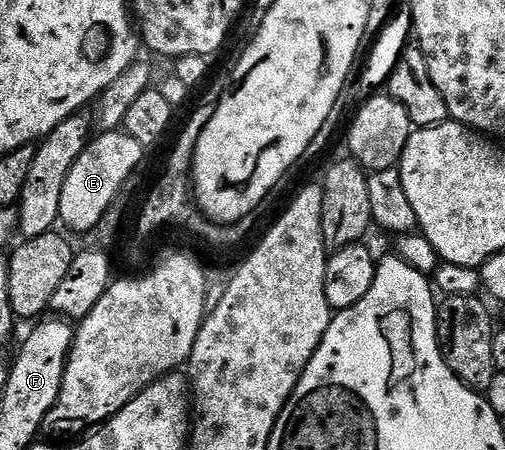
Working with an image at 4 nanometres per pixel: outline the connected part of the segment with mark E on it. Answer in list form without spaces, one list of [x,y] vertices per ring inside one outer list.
[[[107,130],[102,134],[104,136],[97,137],[96,135],[84,152],[80,154],[80,157],[77,158],[76,164],[73,166],[71,172],[69,172],[68,180],[65,182],[61,193],[59,219],[63,224],[67,223],[75,232],[91,234],[98,227],[111,204],[124,191],[123,183],[134,174],[135,167],[142,162],[143,156],[145,156],[145,149],[139,145],[137,138],[127,135],[126,131]]]

